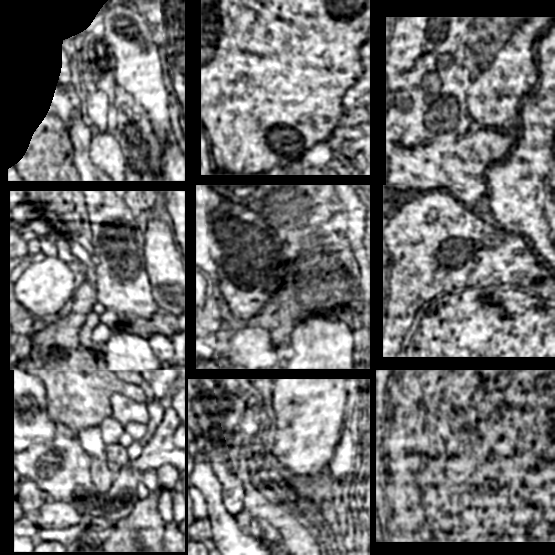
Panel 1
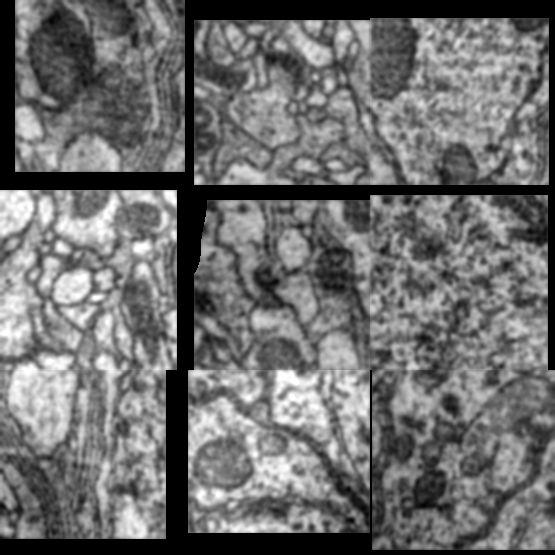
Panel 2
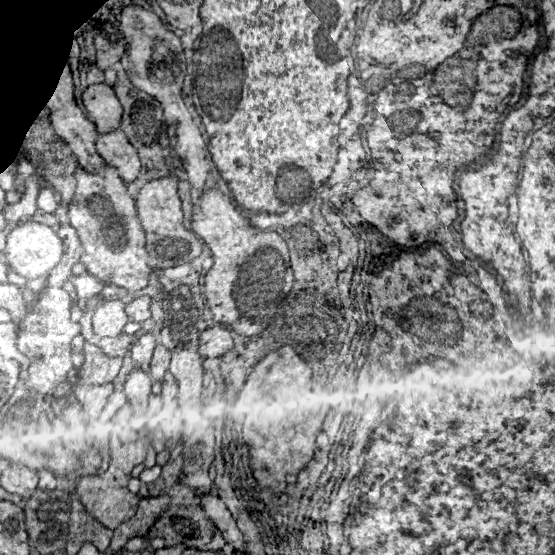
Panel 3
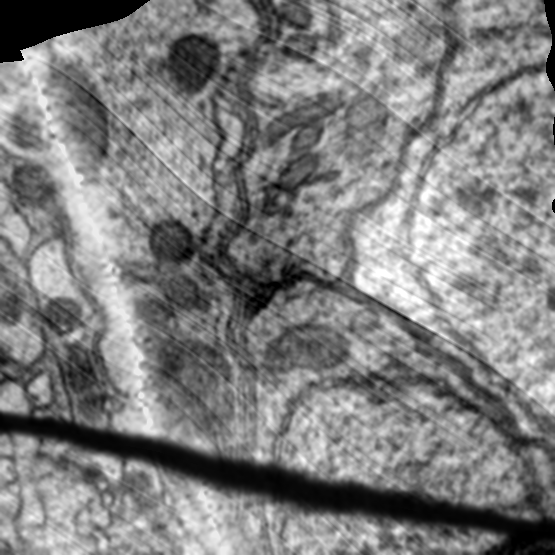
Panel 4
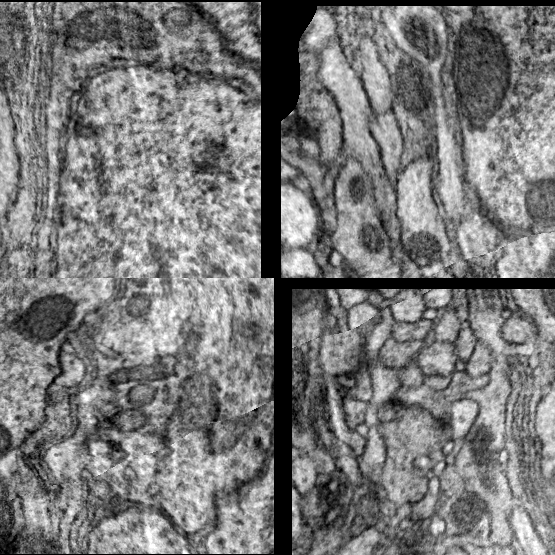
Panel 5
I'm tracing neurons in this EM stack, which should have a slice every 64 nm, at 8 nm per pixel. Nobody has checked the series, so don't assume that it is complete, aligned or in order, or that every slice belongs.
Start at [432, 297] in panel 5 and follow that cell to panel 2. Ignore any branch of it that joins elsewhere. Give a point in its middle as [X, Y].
[104, 279]

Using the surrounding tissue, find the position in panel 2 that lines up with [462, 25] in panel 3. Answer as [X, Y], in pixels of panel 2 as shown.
[492, 392]

